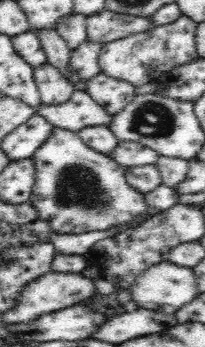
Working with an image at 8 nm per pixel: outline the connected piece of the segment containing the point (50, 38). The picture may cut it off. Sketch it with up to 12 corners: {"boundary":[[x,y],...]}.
{"boundary":[[32,29],[46,61],[65,77],[72,51],[55,29]]}

